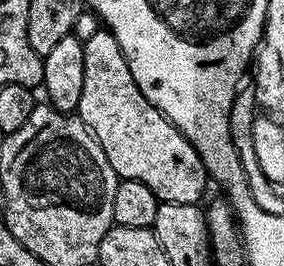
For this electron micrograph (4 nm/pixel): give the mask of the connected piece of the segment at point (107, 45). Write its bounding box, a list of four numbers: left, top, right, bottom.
[77,29,209,204]

